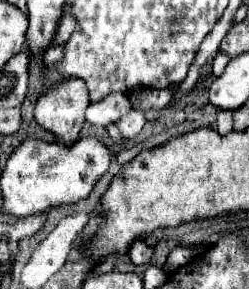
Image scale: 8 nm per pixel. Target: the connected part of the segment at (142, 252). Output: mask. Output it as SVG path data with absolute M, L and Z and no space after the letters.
M138 237L138 239L130 245L128 255L130 255L130 259L132 259L132 263L134 263L134 265L142 265L142 263L148 263L148 261L152 259L154 249L152 249L150 245L146 245L142 237Z

